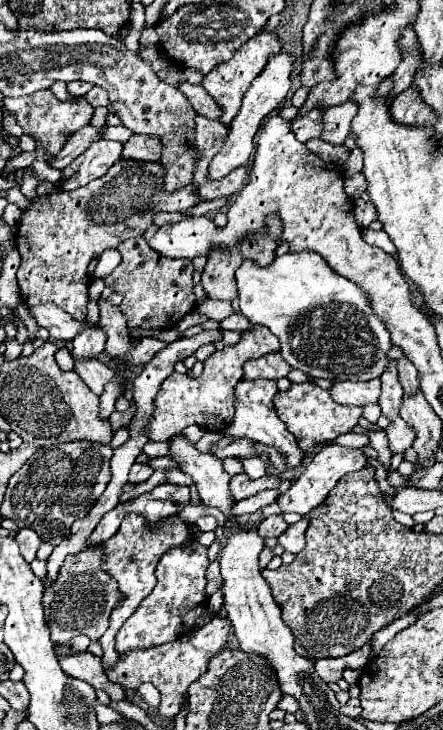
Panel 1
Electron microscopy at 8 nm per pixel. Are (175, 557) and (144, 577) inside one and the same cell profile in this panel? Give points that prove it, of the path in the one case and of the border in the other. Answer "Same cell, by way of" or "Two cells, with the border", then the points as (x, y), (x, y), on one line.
Two cells, with the border (131, 615), (138, 609), (142, 600), (154, 589), (157, 582), (156, 568), (162, 556), (170, 548), (187, 544), (187, 541), (192, 541), (193, 539)

